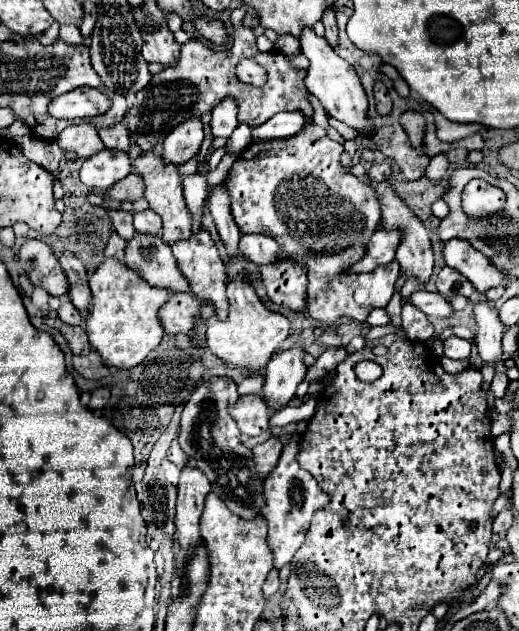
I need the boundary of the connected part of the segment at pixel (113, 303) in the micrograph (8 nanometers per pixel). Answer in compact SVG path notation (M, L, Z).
M114 257L104 259L98 269L90 275L92 303L86 315L86 335L92 349L100 353L106 367L132 369L140 365L146 355L160 345L164 329L158 321L158 309L168 301L170 291L150 287L134 271Z

